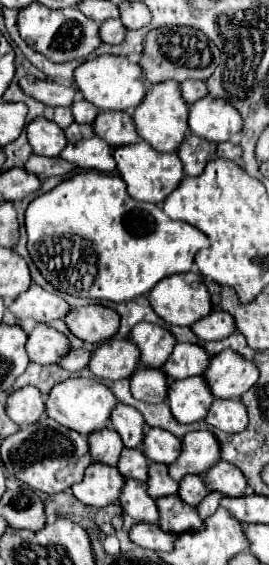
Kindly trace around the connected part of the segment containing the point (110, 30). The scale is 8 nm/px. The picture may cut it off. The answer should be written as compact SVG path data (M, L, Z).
M106 20L102 22L102 42L108 44L120 44L126 38L126 28L120 24L120 20Z

